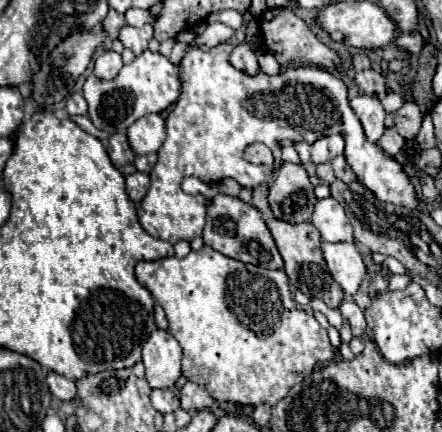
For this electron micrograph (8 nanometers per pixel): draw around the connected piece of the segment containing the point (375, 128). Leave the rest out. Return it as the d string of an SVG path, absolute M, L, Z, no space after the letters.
M358 95L358 97L354 97L350 101L350 107L358 115L358 119L360 119L362 127L364 127L366 139L376 143L384 133L384 117L386 117L386 111L384 111L382 103L378 101L378 97Z

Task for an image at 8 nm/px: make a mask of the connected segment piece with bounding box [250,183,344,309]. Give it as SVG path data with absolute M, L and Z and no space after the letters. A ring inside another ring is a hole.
M260 183L252 189L250 205L260 209L262 217L264 217L264 221L266 221L266 225L268 225L268 229L276 241L276 247L284 259L284 271L288 275L290 285L294 285L302 293L308 293L310 297L322 299L328 307L336 309L340 305L340 301L344 299L344 293L342 293L340 285L336 285L336 281L332 281L332 275L328 273L328 269L324 265L324 257L322 257L322 249L320 249L320 243L322 243L320 231L312 223L292 225L292 223L284 223L284 221L276 219L272 215L270 205L268 205L268 183Z

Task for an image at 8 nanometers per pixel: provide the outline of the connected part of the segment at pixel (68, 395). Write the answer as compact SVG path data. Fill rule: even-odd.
M50 373L48 375L48 387L50 387L52 395L56 395L62 401L72 401L76 397L76 383L66 379L64 375Z

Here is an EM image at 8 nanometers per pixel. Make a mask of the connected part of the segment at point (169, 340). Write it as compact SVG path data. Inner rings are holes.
M156 329L142 347L146 379L154 389L172 389L182 375L182 349L172 333Z

